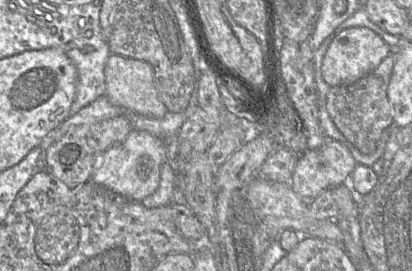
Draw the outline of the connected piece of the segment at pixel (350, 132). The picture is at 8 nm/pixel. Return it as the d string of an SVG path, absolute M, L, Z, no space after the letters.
M391 49L391 53L368 75L350 85L330 87L328 91L326 108L331 119L344 137L363 154L374 152L383 130L394 126L387 96L394 61L395 54Z

